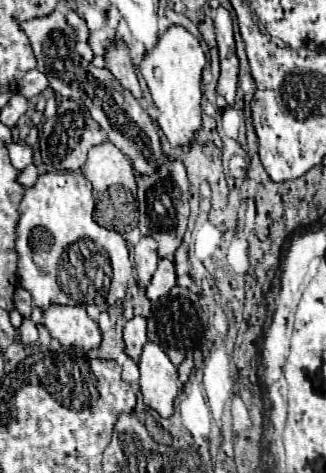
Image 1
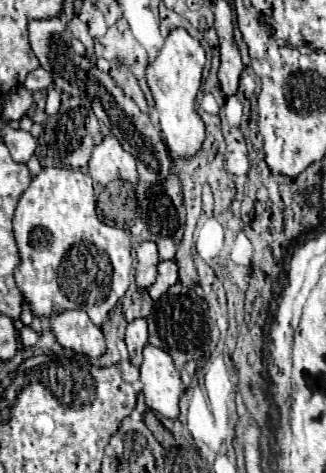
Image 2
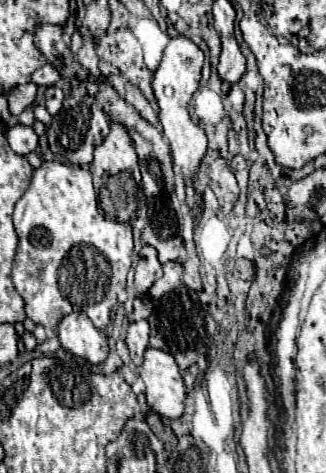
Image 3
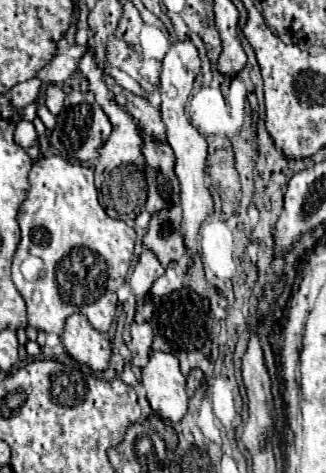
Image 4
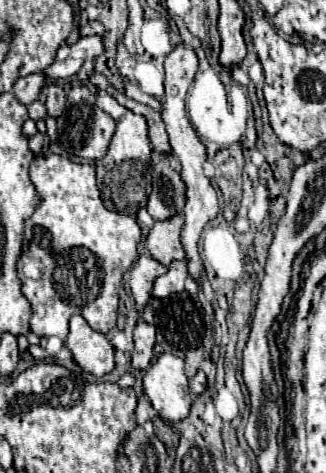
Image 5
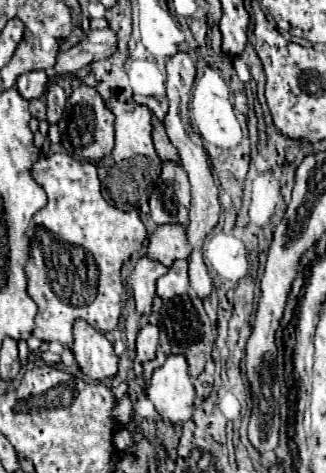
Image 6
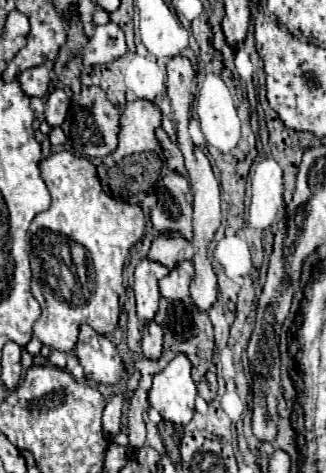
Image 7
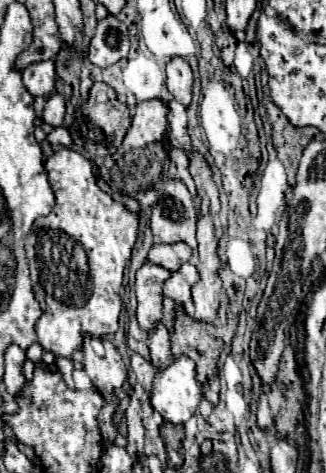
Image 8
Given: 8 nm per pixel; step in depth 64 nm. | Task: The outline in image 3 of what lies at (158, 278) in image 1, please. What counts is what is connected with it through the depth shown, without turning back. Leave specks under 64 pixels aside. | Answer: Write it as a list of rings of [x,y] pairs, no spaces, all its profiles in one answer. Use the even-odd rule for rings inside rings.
[[[168,262],[162,268],[164,268],[164,276],[158,278],[150,288],[152,298],[160,298],[182,284],[182,266],[178,262]]]

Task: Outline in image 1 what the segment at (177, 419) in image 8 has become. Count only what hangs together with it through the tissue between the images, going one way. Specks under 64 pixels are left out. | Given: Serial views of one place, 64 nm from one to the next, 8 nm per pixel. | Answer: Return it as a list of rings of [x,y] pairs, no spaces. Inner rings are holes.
[[[146,342],[142,350],[140,388],[148,408],[156,410],[162,418],[170,418],[174,414],[174,400],[180,392],[178,370],[166,352],[154,342]]]

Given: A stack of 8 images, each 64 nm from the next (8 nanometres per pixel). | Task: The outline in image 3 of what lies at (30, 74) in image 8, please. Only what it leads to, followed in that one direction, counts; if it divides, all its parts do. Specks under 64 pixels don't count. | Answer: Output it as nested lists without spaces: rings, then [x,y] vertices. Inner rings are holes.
[[[28,82],[28,84],[22,84],[22,86],[16,86],[8,92],[8,104],[10,104],[10,112],[14,116],[18,116],[24,108],[28,108],[34,98],[36,98],[36,90],[38,86],[34,82]]]

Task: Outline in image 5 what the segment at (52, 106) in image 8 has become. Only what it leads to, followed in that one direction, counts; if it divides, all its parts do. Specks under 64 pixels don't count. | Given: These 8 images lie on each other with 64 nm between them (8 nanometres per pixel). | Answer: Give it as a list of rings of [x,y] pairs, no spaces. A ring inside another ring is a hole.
[[[50,84],[48,86],[48,96],[46,96],[46,108],[48,108],[48,116],[58,118],[64,110],[66,104],[66,94],[58,84]]]

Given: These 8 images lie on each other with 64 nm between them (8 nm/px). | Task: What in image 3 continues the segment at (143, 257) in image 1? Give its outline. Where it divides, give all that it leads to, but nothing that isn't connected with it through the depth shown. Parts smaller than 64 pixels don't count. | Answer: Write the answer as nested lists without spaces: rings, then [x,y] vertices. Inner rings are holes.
[[[142,246],[138,264],[136,264],[136,274],[134,274],[134,286],[138,294],[146,294],[148,288],[162,276],[162,264],[158,262],[158,252],[152,246]]]

